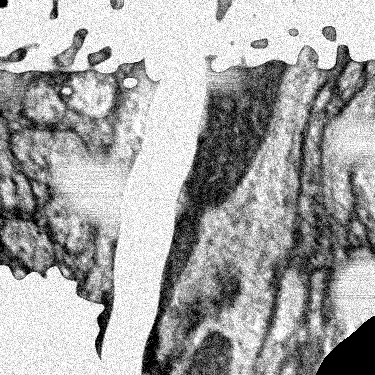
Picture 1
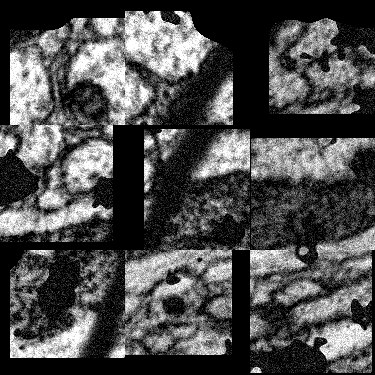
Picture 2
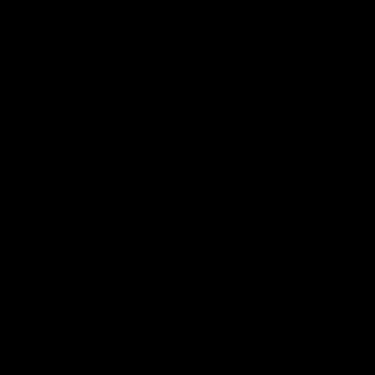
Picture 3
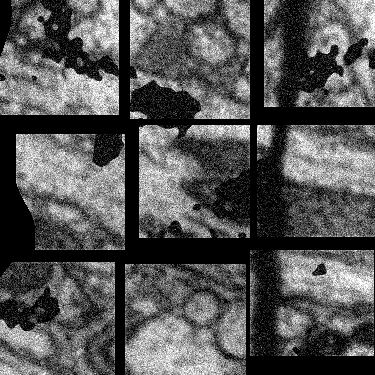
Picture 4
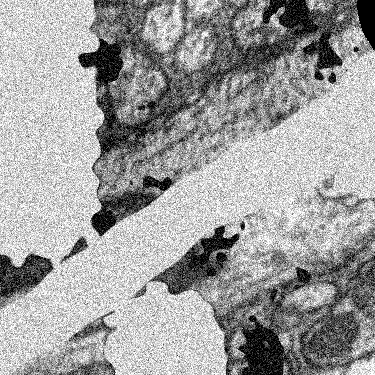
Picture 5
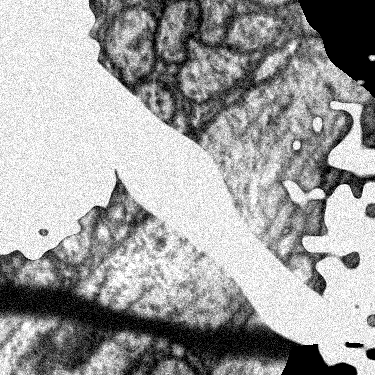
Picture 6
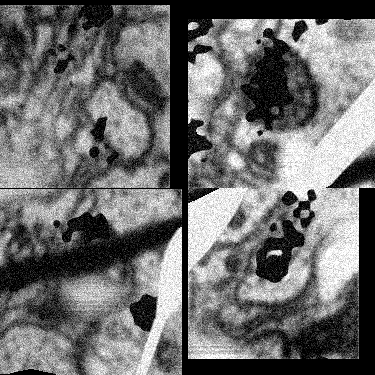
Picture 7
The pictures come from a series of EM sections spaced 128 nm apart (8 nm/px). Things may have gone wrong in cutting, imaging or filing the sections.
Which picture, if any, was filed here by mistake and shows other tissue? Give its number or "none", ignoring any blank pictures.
7

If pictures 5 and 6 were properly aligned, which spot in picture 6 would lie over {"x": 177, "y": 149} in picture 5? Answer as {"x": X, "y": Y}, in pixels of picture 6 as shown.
{"x": 136, "y": 264}

